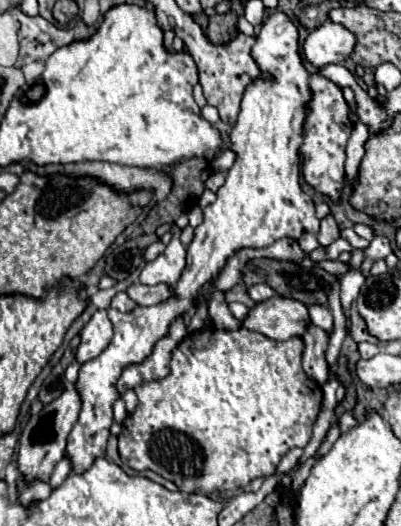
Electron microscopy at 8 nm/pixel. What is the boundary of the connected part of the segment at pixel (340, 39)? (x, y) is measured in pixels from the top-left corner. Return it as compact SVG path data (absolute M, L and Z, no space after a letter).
M324 22L314 32L308 34L302 52L308 62L322 68L350 58L356 42L358 42L356 34L346 30L342 24Z

